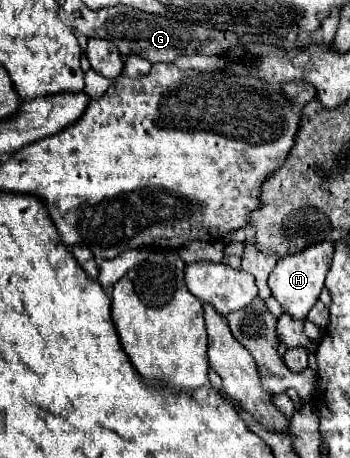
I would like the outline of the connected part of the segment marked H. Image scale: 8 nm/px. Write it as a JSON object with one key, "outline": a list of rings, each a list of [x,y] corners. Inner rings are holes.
{"outline":[[[324,241],[318,245],[306,247],[302,253],[294,253],[294,255],[278,259],[276,267],[272,269],[270,281],[268,281],[268,285],[272,289],[272,297],[276,297],[276,301],[280,301],[280,305],[282,305],[282,309],[286,313],[290,313],[294,319],[306,319],[308,311],[318,301],[318,295],[324,287],[326,273],[330,269],[332,255],[334,255],[334,243]]]}

